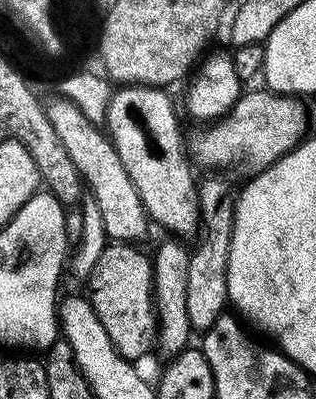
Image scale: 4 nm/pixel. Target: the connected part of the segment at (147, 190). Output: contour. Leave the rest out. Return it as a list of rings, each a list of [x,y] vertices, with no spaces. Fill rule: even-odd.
[[[122,85],[109,101],[104,125],[150,219],[170,230],[170,235],[196,235],[201,224],[198,183],[193,180],[194,167],[183,134],[181,138],[177,110],[165,94],[168,93],[156,86]]]

